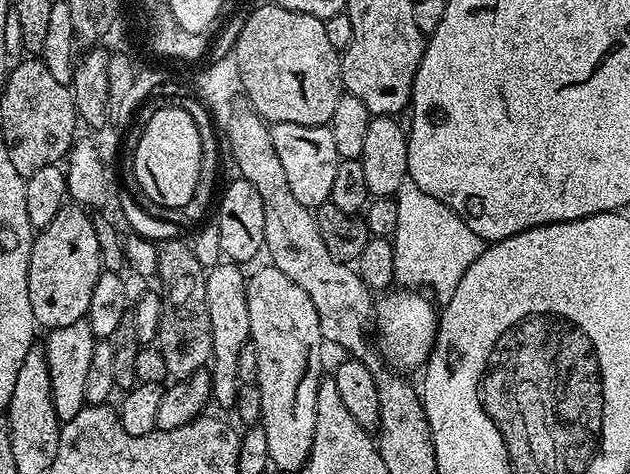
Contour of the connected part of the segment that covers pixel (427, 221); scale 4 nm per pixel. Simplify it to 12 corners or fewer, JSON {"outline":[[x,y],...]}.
{"outline":[[405,180],[391,240],[396,284],[455,295],[487,242]]}

